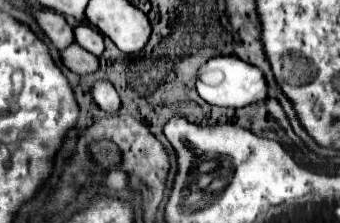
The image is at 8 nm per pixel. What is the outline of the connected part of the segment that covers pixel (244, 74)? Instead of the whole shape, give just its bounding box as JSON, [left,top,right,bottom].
[196,55,266,109]

